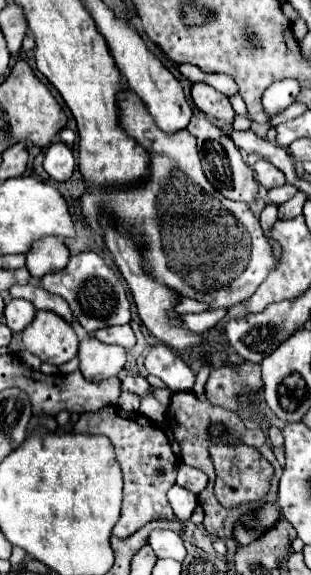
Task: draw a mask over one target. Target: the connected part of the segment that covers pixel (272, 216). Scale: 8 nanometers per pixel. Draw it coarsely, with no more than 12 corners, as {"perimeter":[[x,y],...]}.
{"perimeter":[[266,204],[259,221],[266,240],[273,244],[277,256],[281,256],[281,248],[273,242],[269,232],[278,220],[278,207]]}

